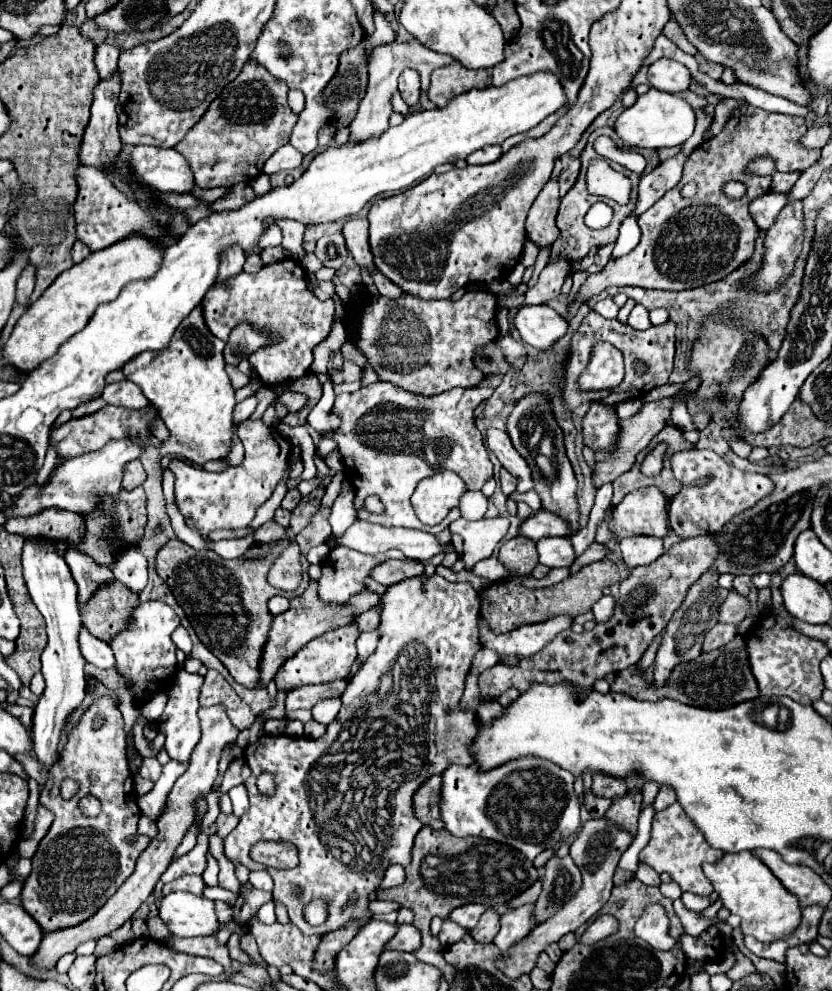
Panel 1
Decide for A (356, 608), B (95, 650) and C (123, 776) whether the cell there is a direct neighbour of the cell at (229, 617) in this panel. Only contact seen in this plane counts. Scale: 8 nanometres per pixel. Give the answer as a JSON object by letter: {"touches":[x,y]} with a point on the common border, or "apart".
{"A":{"touches":[263,651]},"B":"apart","C":"apart"}

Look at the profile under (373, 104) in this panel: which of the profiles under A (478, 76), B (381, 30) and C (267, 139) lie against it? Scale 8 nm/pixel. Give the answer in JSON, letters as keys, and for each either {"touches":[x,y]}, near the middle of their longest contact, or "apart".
{"A":{"touches":[435,69]},"B":{"touches":[378,46]},"C":"apart"}

